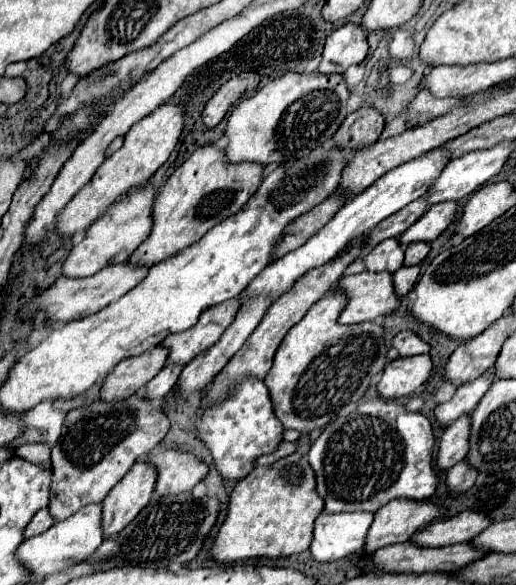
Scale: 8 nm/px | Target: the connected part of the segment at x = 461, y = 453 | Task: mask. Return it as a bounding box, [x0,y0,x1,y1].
[437,415,471,469]

